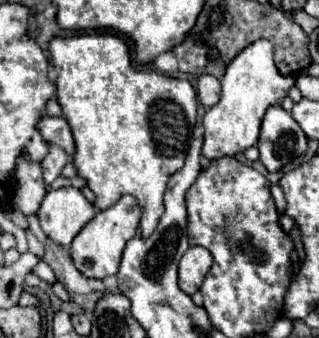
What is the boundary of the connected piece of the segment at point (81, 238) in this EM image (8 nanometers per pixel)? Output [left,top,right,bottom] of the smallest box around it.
[70,196,140,280]

